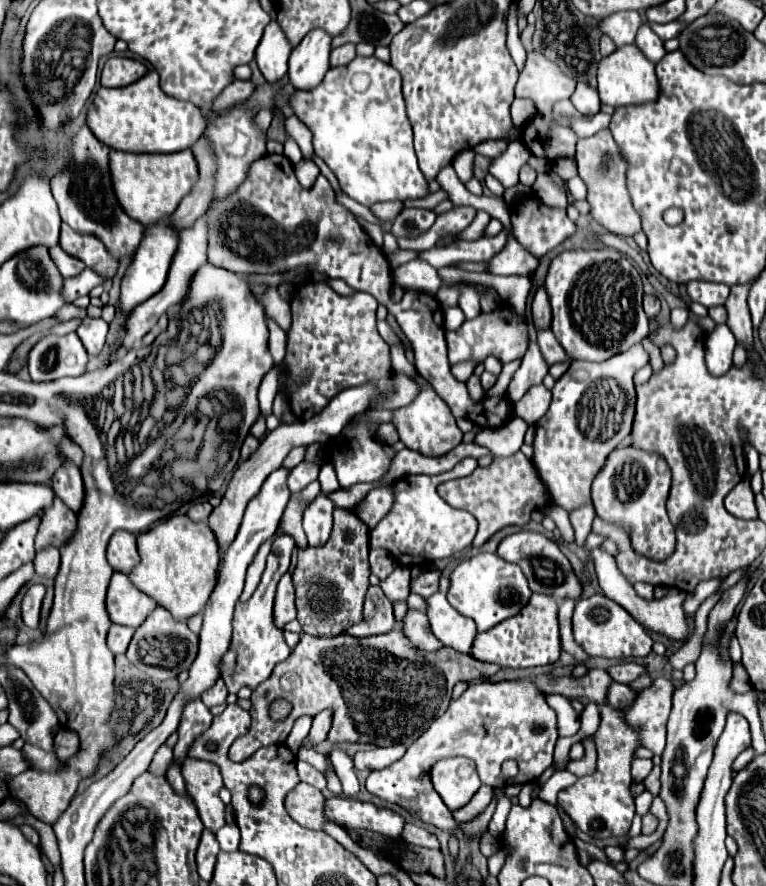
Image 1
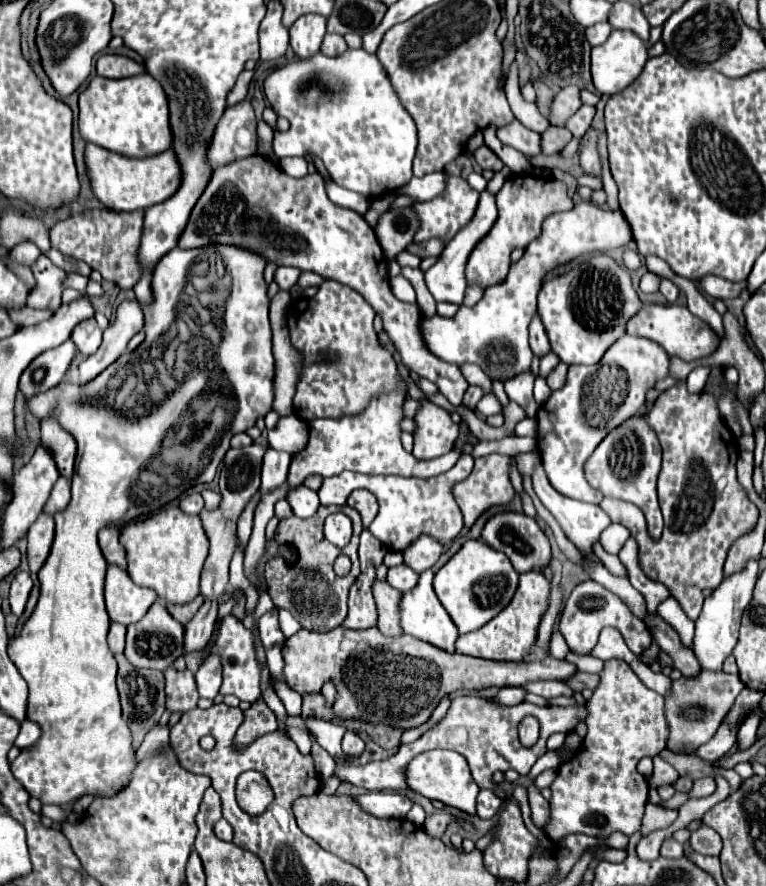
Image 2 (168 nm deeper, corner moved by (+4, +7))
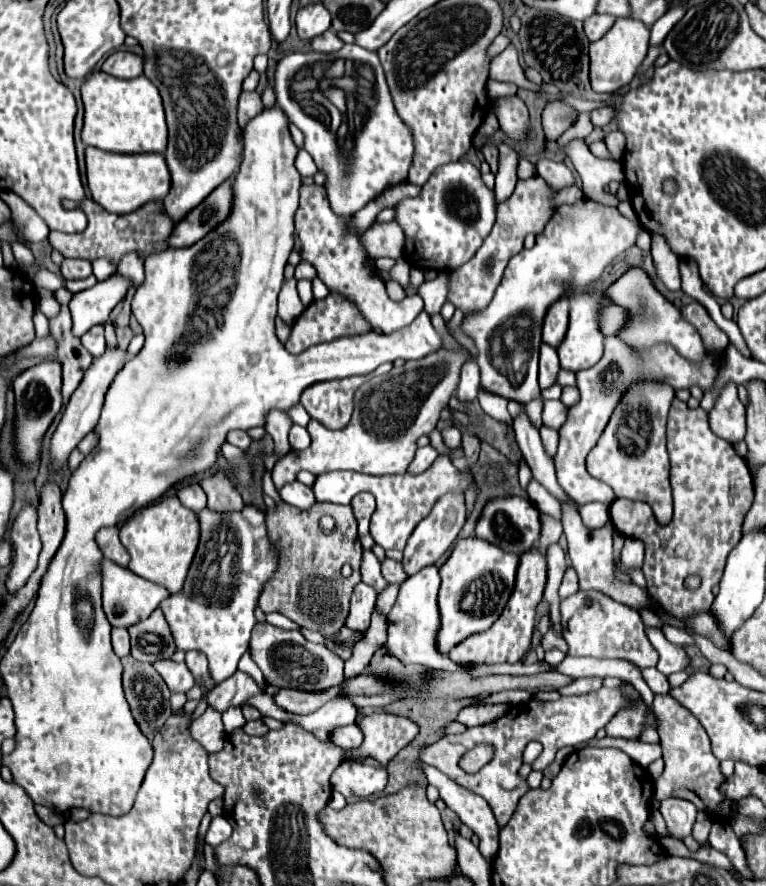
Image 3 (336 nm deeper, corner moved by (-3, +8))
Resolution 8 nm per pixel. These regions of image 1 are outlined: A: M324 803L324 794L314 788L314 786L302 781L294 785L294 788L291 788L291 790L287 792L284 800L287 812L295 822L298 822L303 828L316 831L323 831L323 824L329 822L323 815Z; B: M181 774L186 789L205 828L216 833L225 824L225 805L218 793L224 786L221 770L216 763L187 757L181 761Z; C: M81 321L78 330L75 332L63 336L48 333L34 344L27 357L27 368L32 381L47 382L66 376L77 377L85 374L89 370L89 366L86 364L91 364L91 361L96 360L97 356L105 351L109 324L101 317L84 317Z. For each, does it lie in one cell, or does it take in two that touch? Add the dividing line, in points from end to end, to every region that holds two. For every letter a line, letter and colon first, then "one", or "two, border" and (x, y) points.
A: one
B: one
C: two, border (76, 331), (75, 333), (91, 360)

